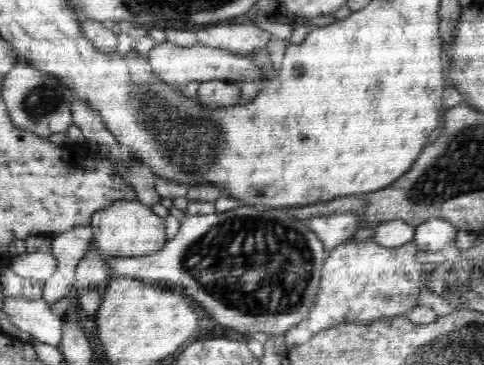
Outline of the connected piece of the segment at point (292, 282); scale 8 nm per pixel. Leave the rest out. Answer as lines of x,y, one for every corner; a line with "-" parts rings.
251,204
207,215
185,213
178,233
159,251
141,257
111,257
106,262
112,278
178,283
182,293
193,299
208,319
215,319
219,325
250,337
259,331
271,336
284,334
309,315
316,302
321,270
327,257
323,242
309,229
307,219
293,217
288,209

